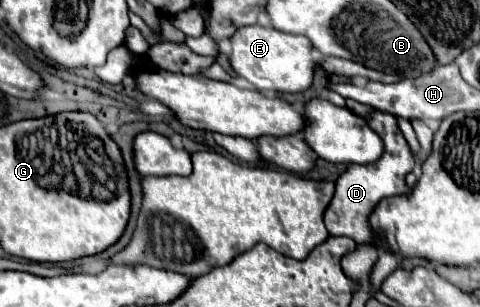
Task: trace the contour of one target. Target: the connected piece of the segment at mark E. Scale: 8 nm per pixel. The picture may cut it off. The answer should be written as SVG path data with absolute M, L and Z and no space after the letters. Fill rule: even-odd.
M242 26L230 38L232 54L230 64L238 76L252 82L260 92L304 92L314 82L316 60L312 58L312 44L304 36L286 34L276 28Z

